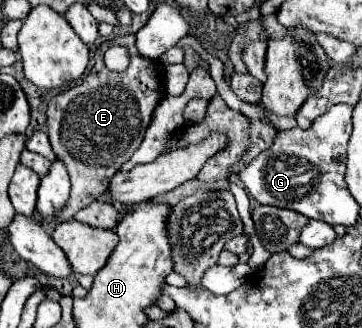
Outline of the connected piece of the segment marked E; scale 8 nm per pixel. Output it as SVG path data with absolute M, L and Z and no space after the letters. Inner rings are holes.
M135 35L107 39L97 47L95 67L83 79L83 83L55 95L49 101L47 135L57 159L67 167L67 173L73 179L71 199L57 217L57 225L61 221L73 219L81 207L105 193L109 189L109 179L139 149L151 123L151 115L165 97L165 81L159 81L159 77L151 73L155 65L159 65L159 61L147 61L145 57L139 57L139 51L135 49ZM111 45L123 45L129 49L131 67L127 71L115 73L105 67L103 55Z

